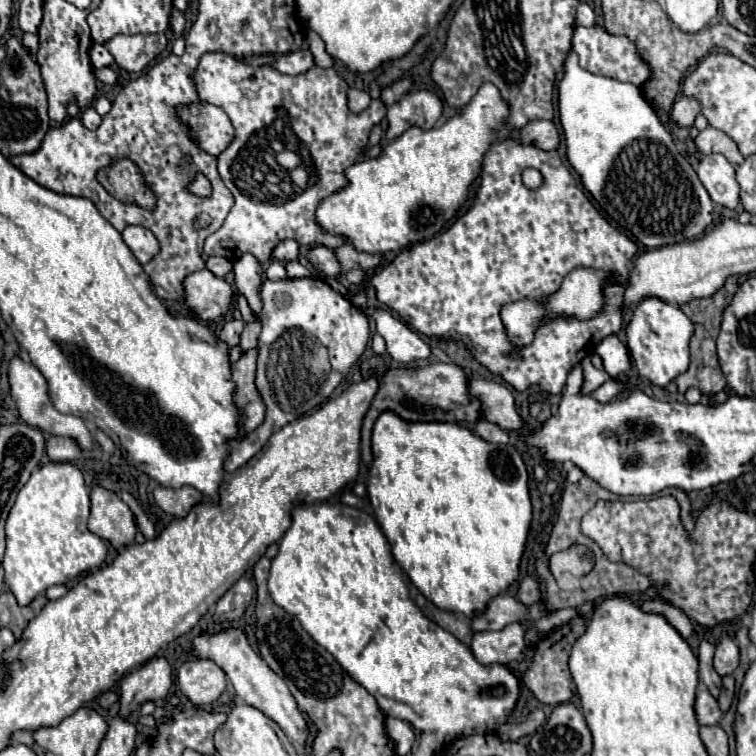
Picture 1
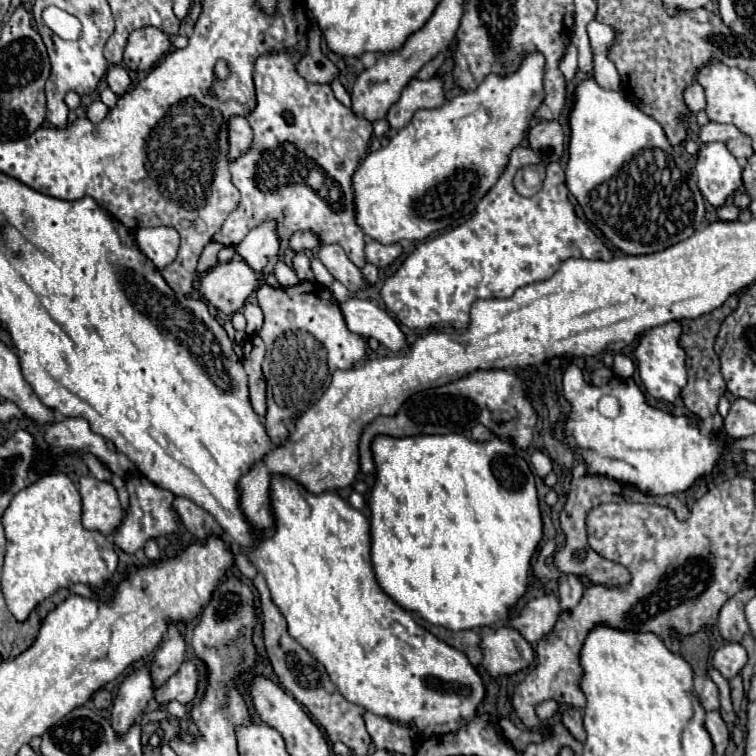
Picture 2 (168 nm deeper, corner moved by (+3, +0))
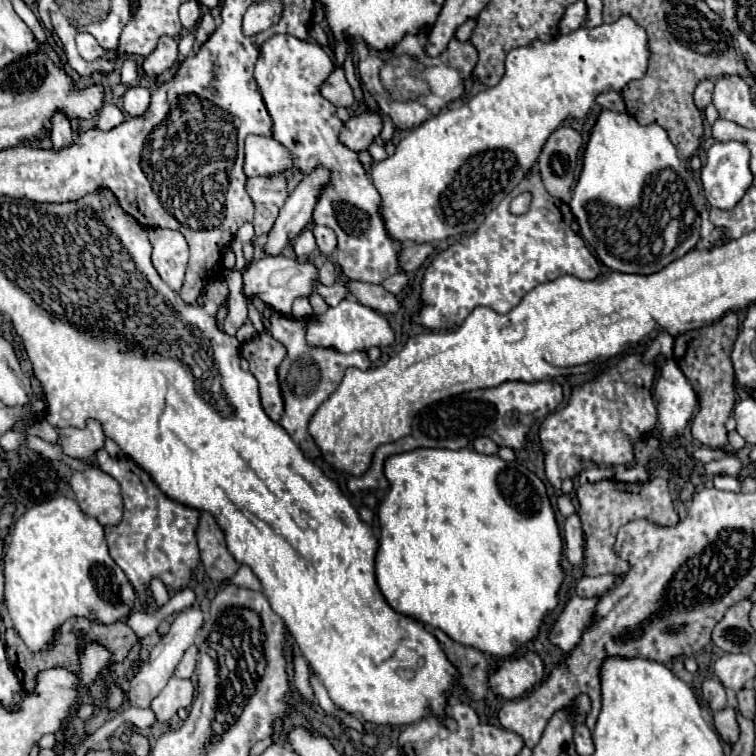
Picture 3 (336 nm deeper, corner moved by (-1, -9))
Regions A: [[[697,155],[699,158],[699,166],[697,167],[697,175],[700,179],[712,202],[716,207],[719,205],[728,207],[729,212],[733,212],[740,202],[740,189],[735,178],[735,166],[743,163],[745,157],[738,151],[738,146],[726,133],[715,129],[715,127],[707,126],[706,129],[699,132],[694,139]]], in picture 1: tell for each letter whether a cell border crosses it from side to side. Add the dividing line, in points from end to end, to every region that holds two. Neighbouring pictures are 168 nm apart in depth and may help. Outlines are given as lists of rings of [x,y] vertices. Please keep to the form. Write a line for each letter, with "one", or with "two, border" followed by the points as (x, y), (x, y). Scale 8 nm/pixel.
A: two, border (700, 156), (711, 153), (722, 154), (734, 166)

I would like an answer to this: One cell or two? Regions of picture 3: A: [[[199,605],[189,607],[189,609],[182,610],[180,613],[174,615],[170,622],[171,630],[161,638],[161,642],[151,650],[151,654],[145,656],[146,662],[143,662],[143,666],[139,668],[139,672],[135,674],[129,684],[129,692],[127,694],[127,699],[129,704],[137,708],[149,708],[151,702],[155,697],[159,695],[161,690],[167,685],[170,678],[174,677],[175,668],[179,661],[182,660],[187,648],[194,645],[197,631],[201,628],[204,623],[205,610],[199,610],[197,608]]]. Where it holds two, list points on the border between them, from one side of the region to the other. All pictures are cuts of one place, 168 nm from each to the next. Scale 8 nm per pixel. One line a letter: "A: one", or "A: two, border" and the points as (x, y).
A: one

